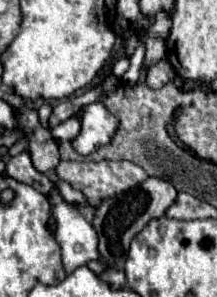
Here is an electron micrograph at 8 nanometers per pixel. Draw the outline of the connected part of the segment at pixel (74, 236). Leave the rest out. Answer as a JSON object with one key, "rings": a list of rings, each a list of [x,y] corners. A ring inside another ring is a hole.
{"rings":[[[56,202],[52,210],[56,218],[54,238],[62,248],[62,264],[66,274],[78,266],[98,260],[98,234],[80,210],[68,202]]]}

